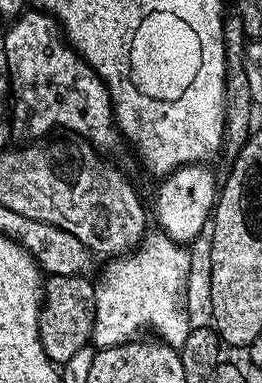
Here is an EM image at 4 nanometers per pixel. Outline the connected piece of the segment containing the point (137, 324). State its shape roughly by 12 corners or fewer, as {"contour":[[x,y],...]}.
{"contour":[[154,230],[97,281],[93,339],[180,349],[189,247]]}

